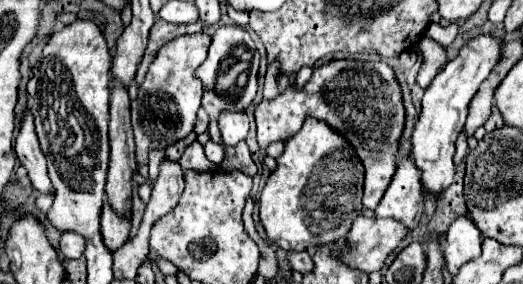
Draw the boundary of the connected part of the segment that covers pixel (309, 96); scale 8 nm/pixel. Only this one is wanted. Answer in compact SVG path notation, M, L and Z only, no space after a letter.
M356 58L324 62L314 68L314 74L304 88L298 88L292 82L288 90L276 98L260 100L254 114L260 148L278 140L286 142L302 128L308 116L324 120L330 128L340 132L348 144L352 144L356 156L360 156L360 162L364 164L364 208L374 210L378 206L392 182L392 172L396 170L396 152L406 122L402 90L390 64Z

